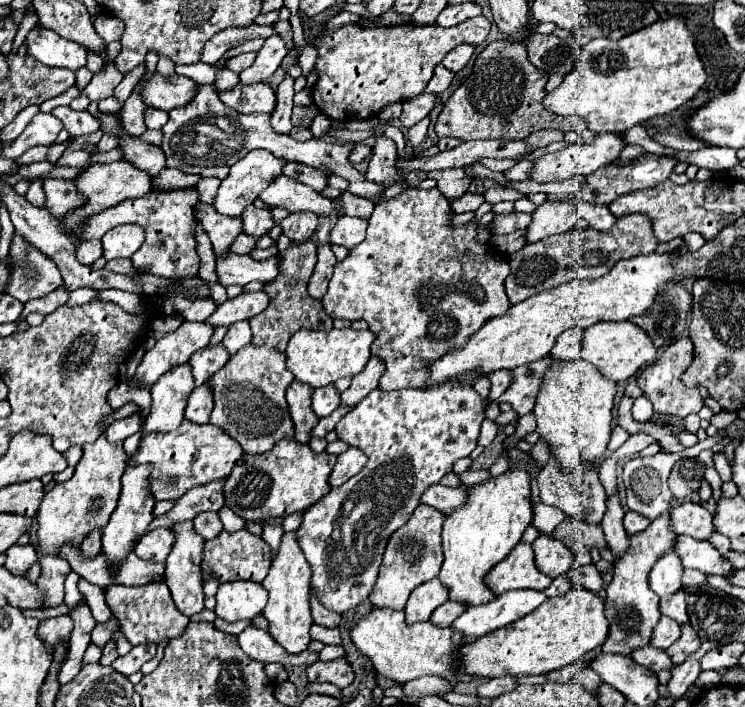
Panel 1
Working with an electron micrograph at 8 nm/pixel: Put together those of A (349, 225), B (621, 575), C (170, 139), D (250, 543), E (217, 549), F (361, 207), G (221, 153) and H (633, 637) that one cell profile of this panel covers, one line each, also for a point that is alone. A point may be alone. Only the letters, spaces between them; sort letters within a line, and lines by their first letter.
A
B H
C G
D E
F

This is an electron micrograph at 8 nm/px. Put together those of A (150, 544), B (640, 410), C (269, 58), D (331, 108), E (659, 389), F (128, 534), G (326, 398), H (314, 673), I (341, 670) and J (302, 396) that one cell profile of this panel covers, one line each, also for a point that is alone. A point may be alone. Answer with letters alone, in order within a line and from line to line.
A
B
C
D
E
F
G
H I
J

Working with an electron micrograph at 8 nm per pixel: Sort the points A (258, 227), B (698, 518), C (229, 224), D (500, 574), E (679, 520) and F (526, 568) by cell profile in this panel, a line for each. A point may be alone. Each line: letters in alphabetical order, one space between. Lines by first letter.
A
B E
C
D F

